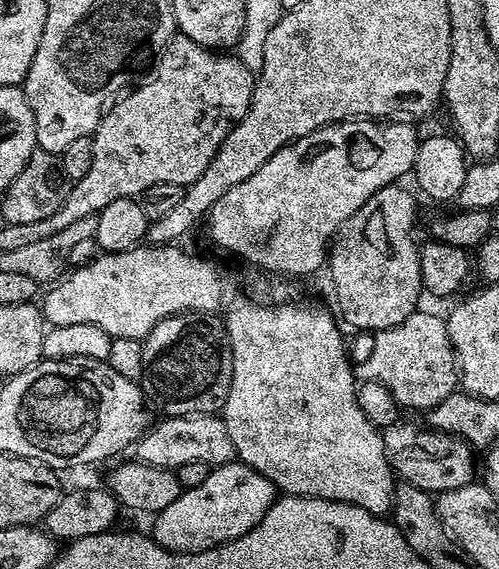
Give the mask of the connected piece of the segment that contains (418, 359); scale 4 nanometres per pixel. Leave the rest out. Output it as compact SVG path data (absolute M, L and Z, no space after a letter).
M418 312L407 316L403 324L395 324L395 328L376 331L372 338L373 347L365 363L359 366L360 377L383 384L395 396L398 407L427 412L458 389L457 360L449 339L449 327L442 315L440 318L437 314Z

